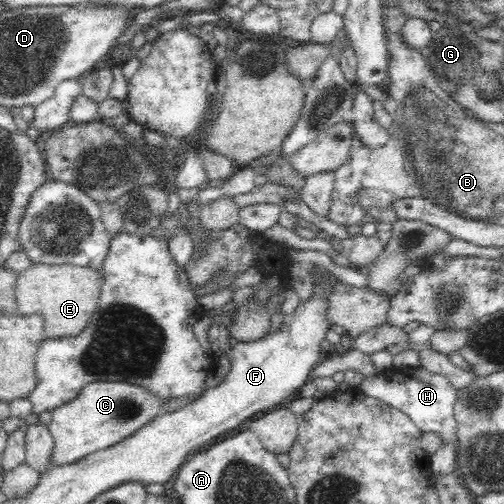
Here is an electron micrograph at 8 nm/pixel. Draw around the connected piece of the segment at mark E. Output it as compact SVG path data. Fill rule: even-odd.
M32 263L19 273L16 286L17 312L22 316L41 314L45 322L46 338L74 336L88 324L96 312L102 284L104 274L100 268Z

